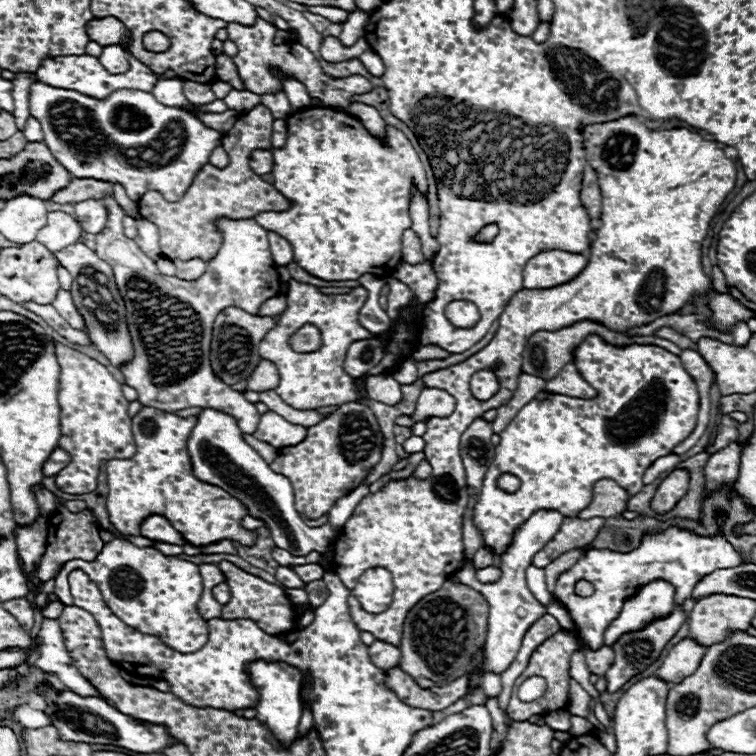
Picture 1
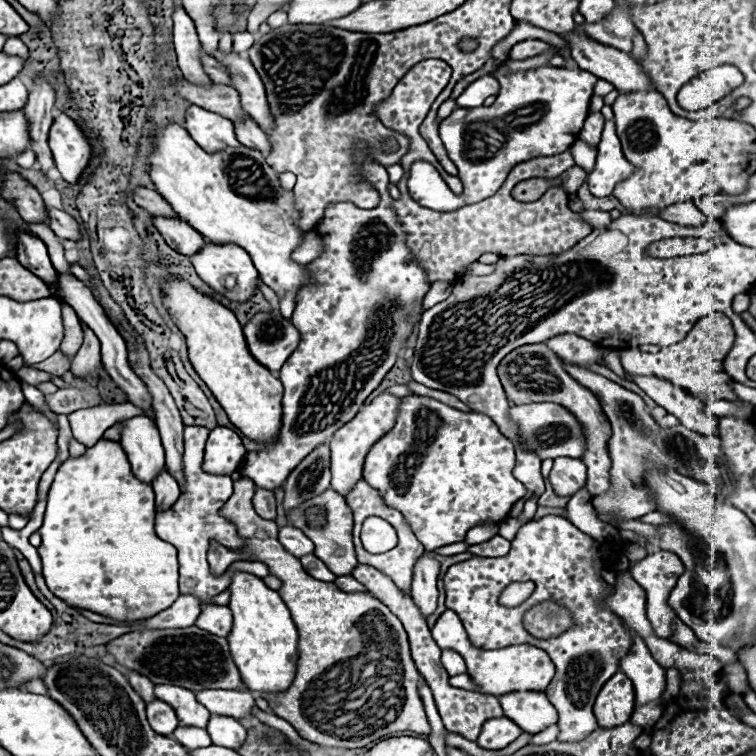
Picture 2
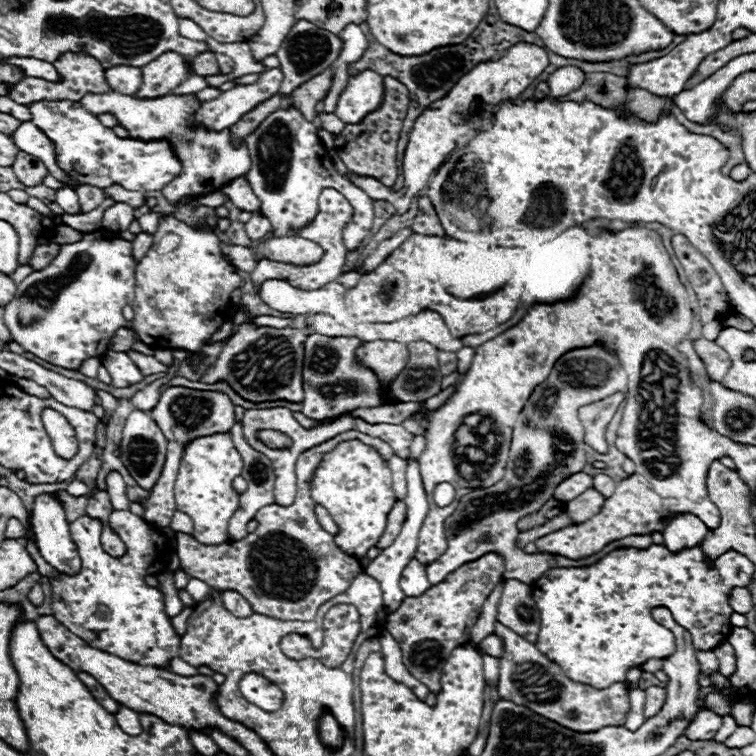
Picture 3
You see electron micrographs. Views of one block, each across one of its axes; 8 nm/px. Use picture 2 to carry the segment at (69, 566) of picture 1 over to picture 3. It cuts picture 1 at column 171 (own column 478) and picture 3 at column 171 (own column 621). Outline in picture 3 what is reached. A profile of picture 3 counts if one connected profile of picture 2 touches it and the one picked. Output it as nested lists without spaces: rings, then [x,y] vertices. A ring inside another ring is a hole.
[[[112,510],[108,524],[126,544],[126,554],[120,558],[102,550],[100,520],[80,516],[70,524],[70,536],[78,546],[82,570],[76,576],[58,574],[58,578],[50,580],[54,618],[64,622],[68,630],[84,638],[84,642],[96,650],[104,650],[140,666],[154,664],[156,668],[168,670],[168,660],[178,656],[180,636],[164,612],[164,594],[148,586],[144,578],[166,572],[174,546],[164,532],[128,510]]]

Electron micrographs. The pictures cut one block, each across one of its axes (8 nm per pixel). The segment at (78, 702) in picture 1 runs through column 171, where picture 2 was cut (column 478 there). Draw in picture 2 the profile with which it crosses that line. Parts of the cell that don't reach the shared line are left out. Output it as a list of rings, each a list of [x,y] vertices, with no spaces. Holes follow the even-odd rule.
[[[490,718],[484,722],[476,742],[486,750],[500,750],[514,742],[520,734],[522,730],[510,718]]]

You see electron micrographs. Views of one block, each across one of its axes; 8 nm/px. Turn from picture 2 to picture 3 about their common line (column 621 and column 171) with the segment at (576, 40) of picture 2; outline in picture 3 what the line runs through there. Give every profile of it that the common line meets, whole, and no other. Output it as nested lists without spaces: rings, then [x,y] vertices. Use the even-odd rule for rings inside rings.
[[[166,52],[142,68],[142,86],[138,98],[160,98],[170,94],[190,76],[186,58],[178,52]]]

